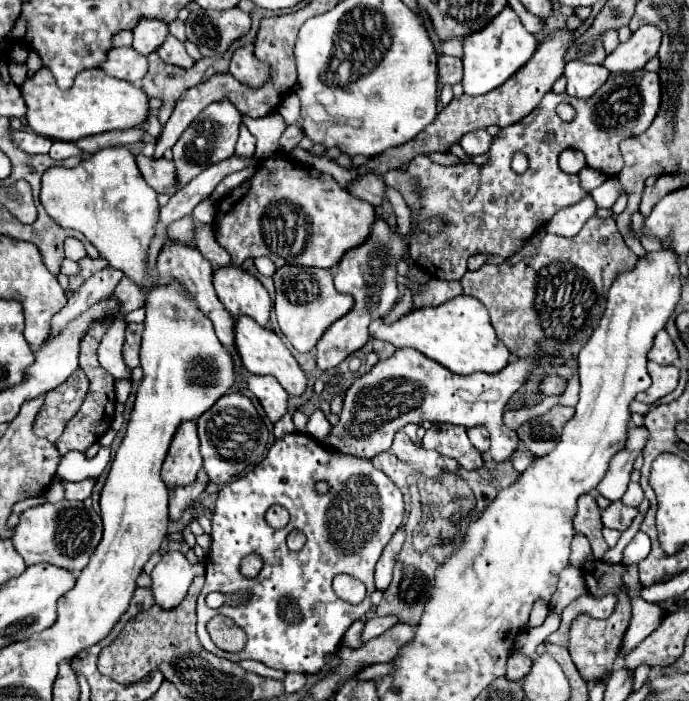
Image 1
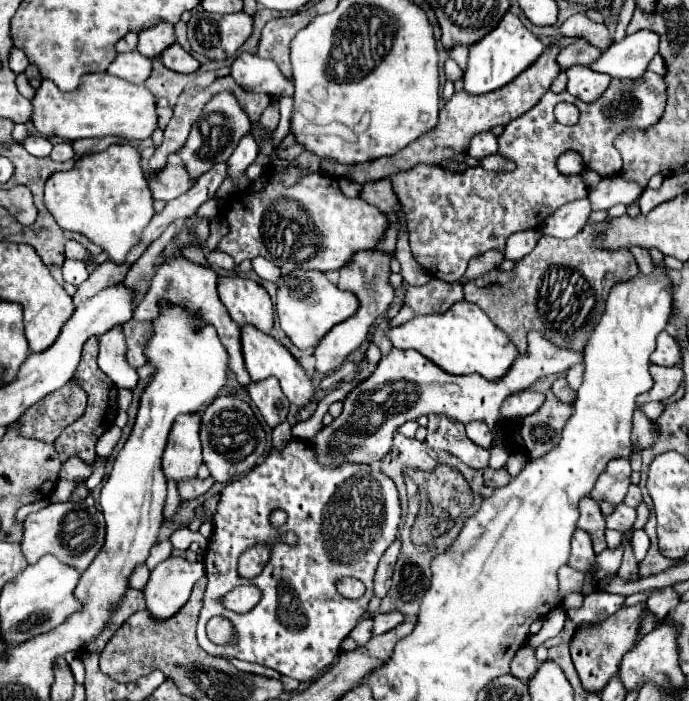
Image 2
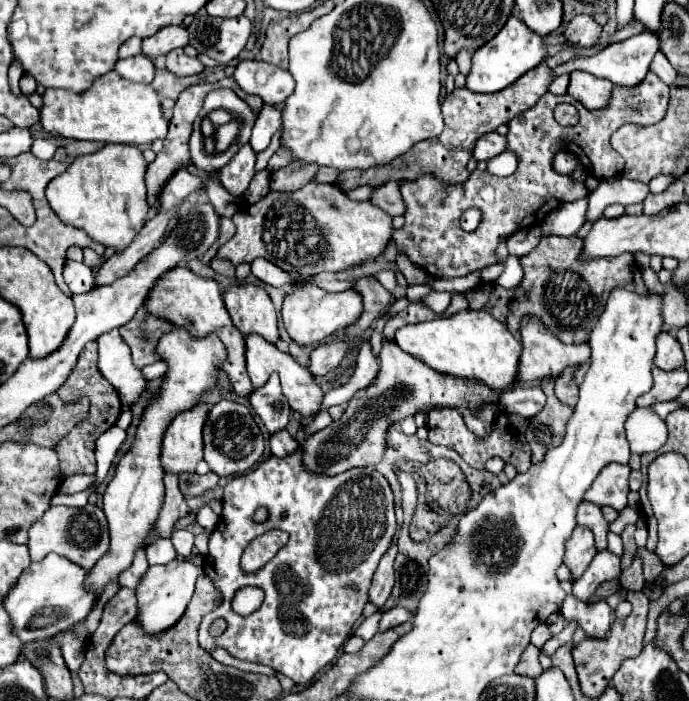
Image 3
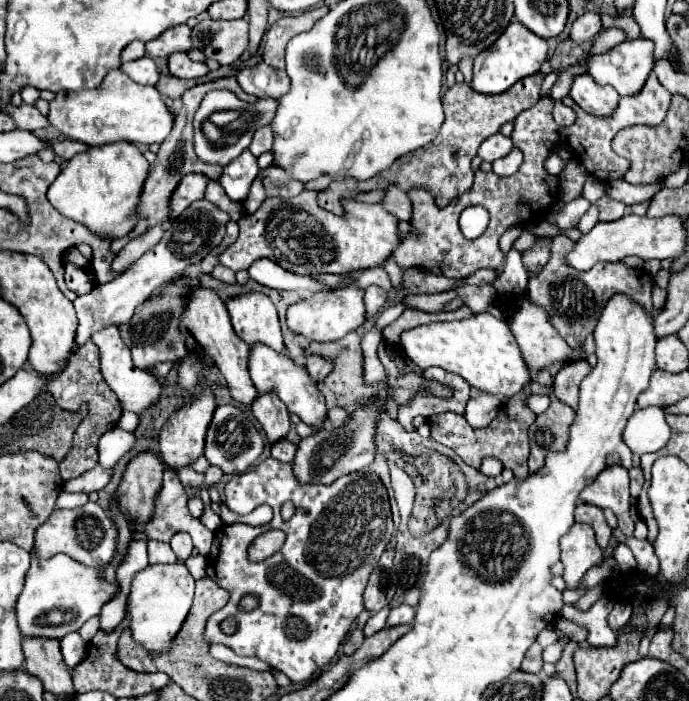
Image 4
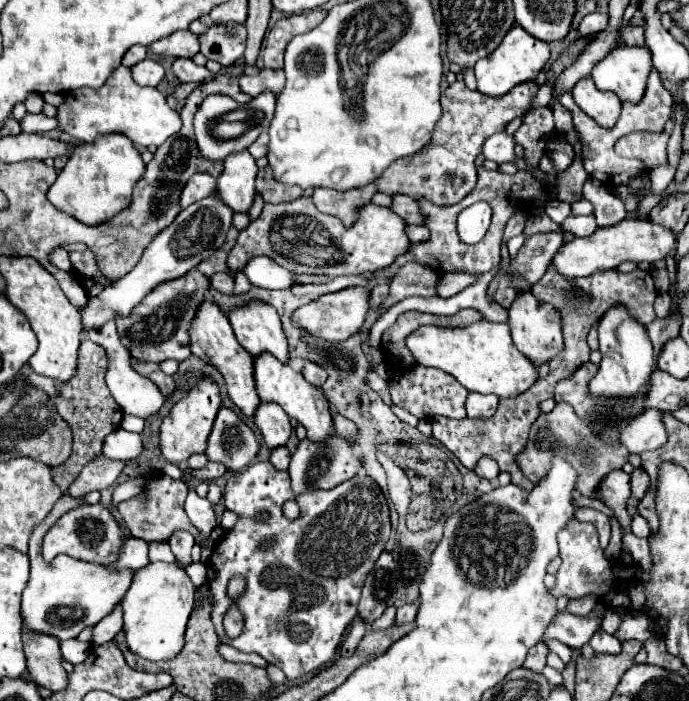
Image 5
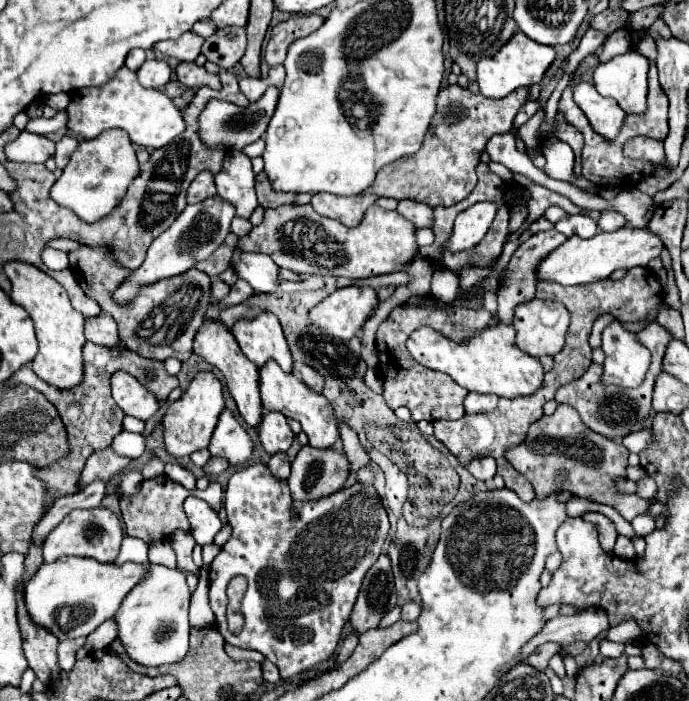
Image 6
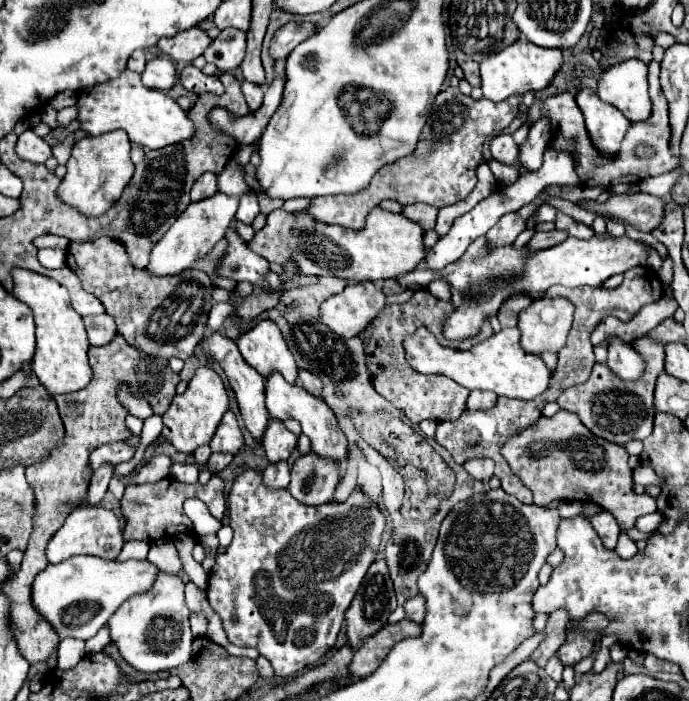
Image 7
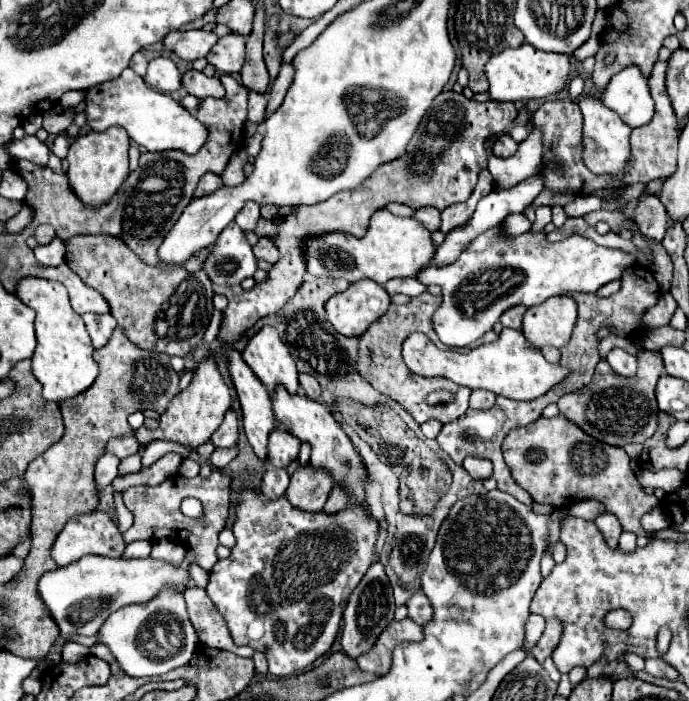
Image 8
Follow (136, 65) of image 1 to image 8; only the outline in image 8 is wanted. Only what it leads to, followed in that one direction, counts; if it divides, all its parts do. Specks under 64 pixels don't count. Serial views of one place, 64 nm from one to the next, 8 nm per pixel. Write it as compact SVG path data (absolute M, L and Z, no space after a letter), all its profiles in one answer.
M154 58L148 64L148 72L144 76L144 82L160 92L174 92L180 88L180 72L176 64L170 58Z

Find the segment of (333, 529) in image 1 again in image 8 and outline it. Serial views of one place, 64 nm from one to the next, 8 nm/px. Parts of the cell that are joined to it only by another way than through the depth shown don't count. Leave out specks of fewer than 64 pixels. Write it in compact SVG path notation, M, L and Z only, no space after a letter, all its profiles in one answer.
M244 486L238 492L232 528L236 544L230 556L220 558L210 570L210 582L206 586L208 598L224 616L234 644L262 652L268 660L268 672L274 676L290 676L312 666L332 648L340 630L344 606L374 562L378 528L378 520L368 516L358 504L336 514L306 512L292 506L286 496L270 500L260 490Z

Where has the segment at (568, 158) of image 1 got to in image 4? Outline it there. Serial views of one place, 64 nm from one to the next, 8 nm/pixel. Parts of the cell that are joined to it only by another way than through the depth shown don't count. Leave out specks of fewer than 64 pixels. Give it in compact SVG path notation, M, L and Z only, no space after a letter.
M550 154L550 156L548 156L548 162L546 162L546 168L548 168L548 172L552 172L552 174L558 176L558 174L566 168L568 162L570 162L570 160L562 160L562 162L560 162L560 158L558 158L556 154Z

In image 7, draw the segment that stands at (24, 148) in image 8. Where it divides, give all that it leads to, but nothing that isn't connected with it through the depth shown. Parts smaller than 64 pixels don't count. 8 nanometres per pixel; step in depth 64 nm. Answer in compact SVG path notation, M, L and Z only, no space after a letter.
M26 130L18 136L16 154L22 160L34 162L34 164L44 164L52 156L52 146L44 138L36 136L32 130Z

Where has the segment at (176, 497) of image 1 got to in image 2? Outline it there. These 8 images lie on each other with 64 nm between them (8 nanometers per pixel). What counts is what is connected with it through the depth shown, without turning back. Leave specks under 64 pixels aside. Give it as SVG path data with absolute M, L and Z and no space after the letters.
M192 478L192 480L180 480L178 482L178 492L180 492L180 498L182 502L188 502L188 500L194 500L202 494L208 492L208 488L214 484L212 478L206 478L206 480L200 480L200 478Z

